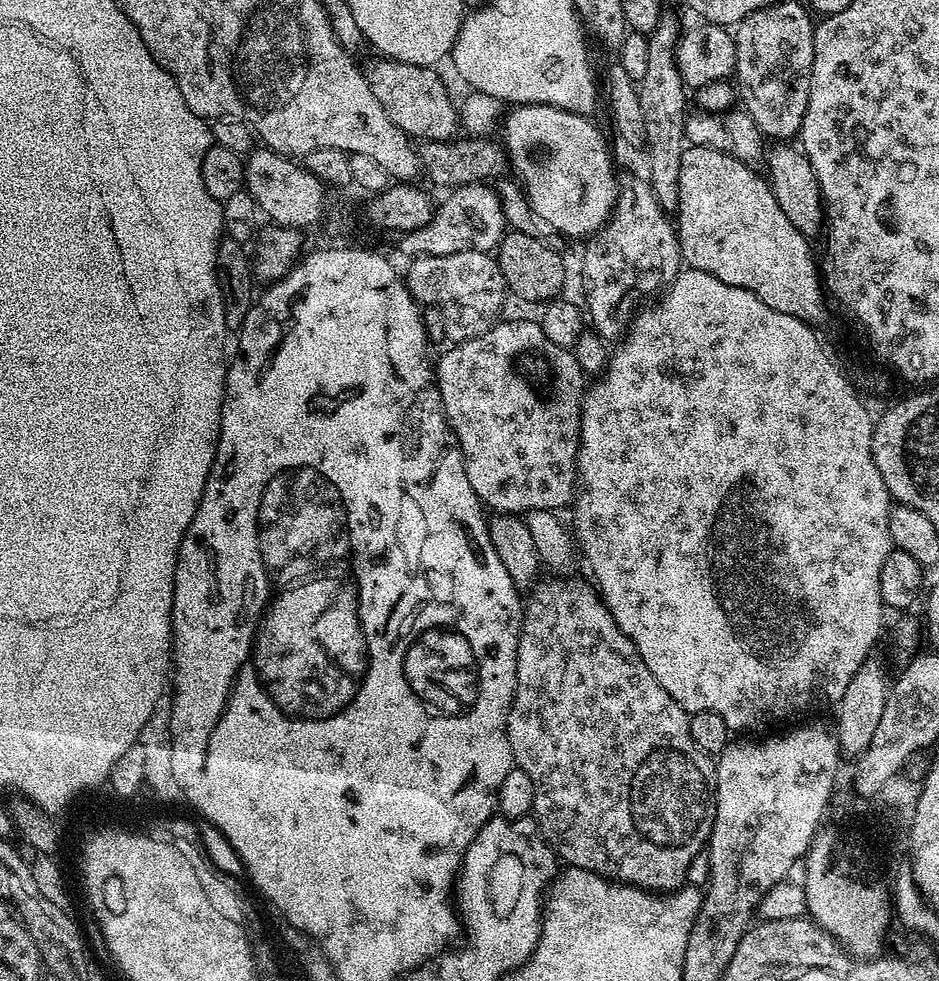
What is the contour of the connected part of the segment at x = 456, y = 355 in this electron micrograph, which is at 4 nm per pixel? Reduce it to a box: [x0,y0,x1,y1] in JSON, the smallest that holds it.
[434,319,586,514]

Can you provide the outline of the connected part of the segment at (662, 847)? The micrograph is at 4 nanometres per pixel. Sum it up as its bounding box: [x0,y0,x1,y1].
[508,578,716,894]

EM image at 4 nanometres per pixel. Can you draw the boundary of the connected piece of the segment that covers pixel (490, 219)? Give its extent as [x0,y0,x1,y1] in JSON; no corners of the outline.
[399,183,506,258]

